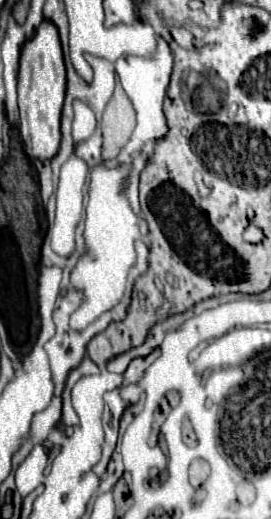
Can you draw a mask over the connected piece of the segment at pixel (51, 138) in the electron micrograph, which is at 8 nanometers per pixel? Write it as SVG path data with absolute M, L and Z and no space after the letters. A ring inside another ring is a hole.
M44 21L32 39L22 47L18 73L18 107L20 107L20 135L24 153L30 159L50 161L60 149L60 111L66 93L66 69L56 27Z

